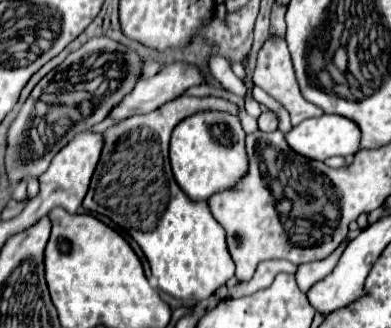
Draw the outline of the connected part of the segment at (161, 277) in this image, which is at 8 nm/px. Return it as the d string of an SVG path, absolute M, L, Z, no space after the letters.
M183 95L151 113L131 115L103 131L99 167L95 167L91 187L83 199L85 209L109 217L133 237L147 257L161 291L177 299L195 301L211 297L235 271L225 245L225 229L213 219L207 201L191 201L181 191L169 165L169 137L173 127L181 119L207 109L237 113L237 107L223 99Z

